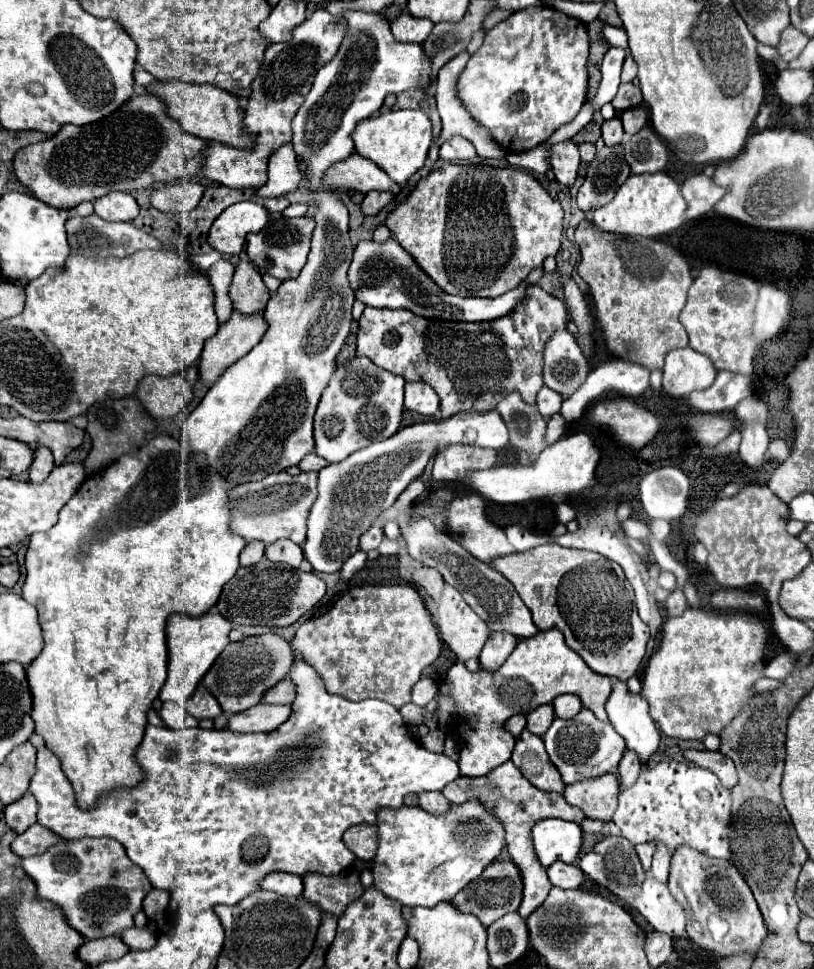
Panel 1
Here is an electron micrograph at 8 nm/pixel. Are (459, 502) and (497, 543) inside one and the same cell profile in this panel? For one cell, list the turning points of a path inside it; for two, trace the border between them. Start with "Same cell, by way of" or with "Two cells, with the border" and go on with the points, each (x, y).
Same cell, by way of (462, 506)

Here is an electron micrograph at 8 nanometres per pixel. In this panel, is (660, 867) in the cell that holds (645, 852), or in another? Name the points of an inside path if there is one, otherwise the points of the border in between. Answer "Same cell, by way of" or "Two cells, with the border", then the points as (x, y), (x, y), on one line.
Two cells, with the border (649, 873), (649, 870), (651, 869), (651, 862), (653, 856), (655, 855), (655, 844), (653, 844), (652, 842)

